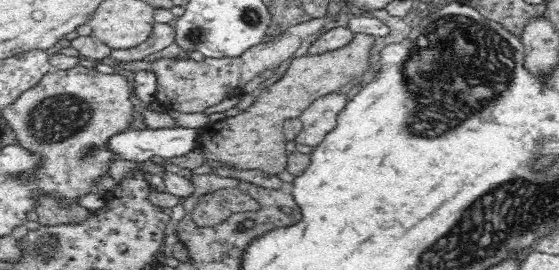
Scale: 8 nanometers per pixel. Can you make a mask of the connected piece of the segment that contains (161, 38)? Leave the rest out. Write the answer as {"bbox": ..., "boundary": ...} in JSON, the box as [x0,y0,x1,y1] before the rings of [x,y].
{"bbox":[109,23,175,62],"boundary":[[[155,23],[150,36],[135,49],[113,50],[109,58],[115,62],[134,62],[166,54],[175,46],[175,27],[171,23]]]}

